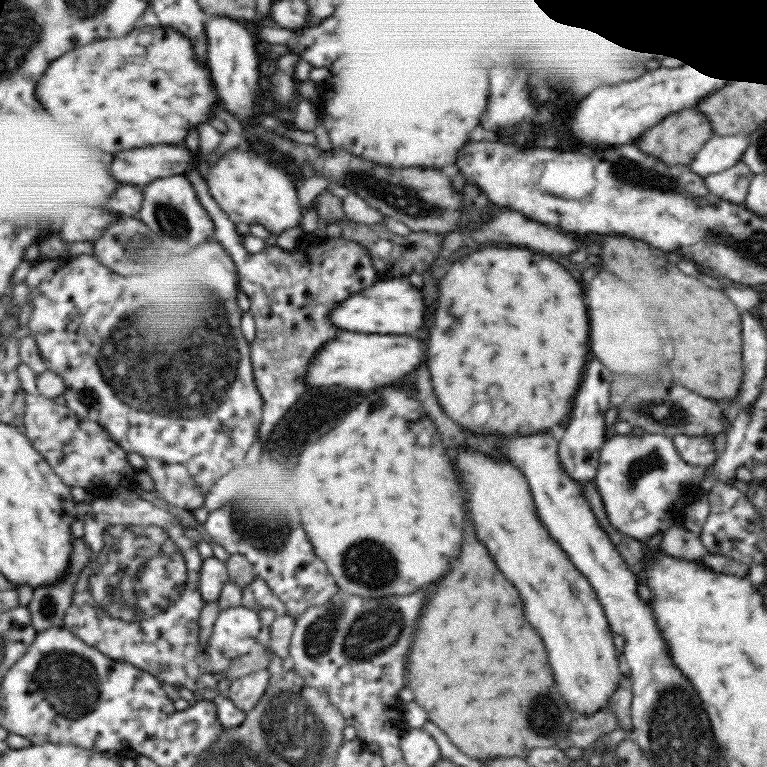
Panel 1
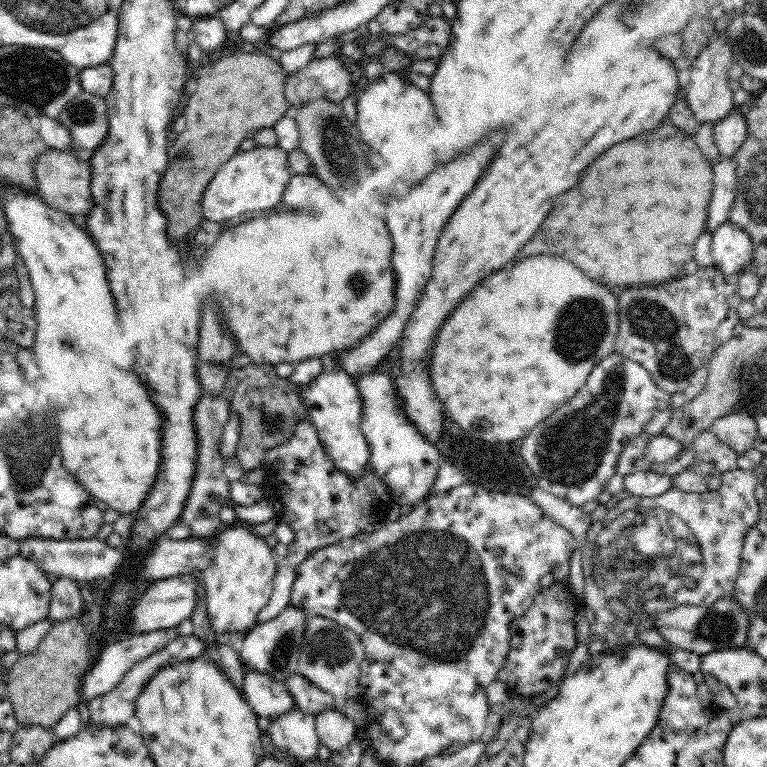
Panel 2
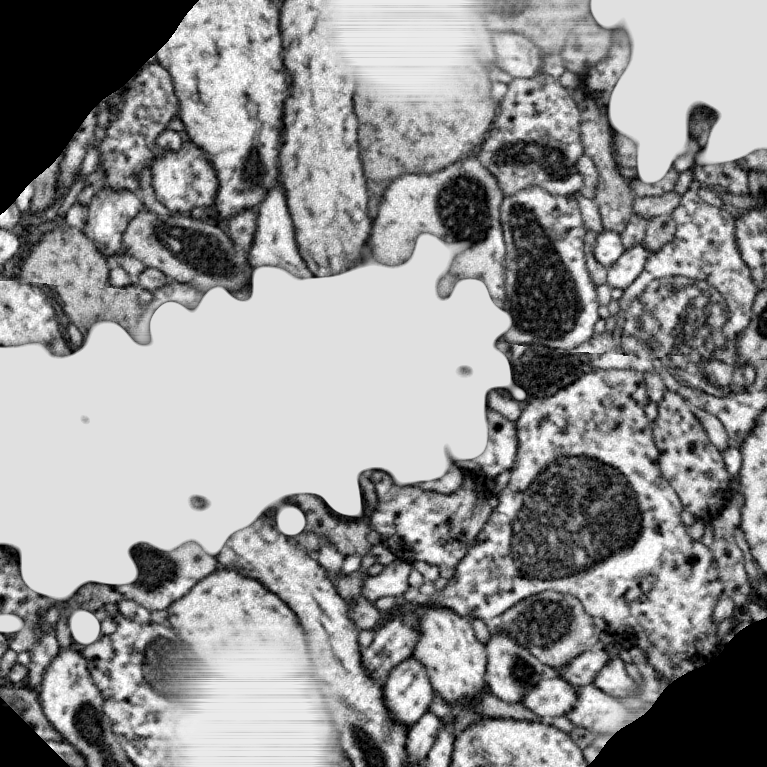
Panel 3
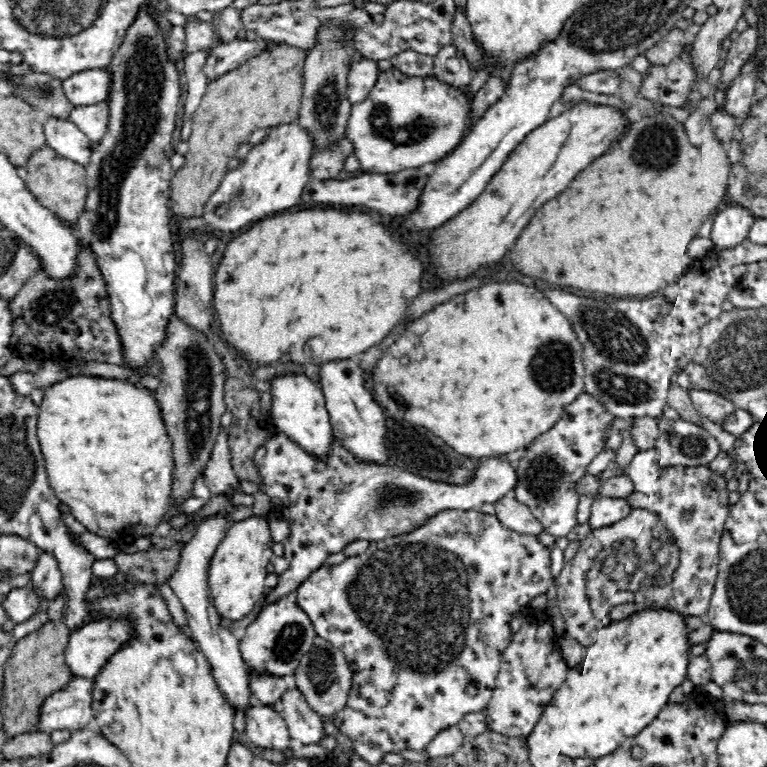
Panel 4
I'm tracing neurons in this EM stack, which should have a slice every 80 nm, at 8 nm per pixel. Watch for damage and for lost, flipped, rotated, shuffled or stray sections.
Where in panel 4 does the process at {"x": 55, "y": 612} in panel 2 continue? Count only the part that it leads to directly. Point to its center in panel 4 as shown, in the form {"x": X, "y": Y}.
{"x": 47, "y": 581}

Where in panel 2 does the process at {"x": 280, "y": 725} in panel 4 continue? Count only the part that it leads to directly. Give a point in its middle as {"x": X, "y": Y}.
{"x": 294, "y": 734}

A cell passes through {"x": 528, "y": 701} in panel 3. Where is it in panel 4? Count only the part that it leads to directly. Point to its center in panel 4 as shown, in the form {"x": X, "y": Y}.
{"x": 190, "y": 582}

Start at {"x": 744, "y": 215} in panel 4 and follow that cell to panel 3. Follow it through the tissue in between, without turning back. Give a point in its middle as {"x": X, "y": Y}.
{"x": 519, "y": 56}

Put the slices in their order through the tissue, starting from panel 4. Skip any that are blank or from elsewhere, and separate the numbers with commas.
4, 1, 2, 3

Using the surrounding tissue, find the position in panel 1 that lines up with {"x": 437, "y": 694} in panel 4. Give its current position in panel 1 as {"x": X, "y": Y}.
{"x": 84, "y": 355}

